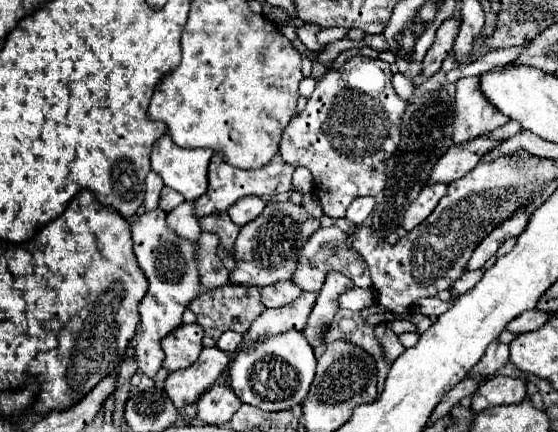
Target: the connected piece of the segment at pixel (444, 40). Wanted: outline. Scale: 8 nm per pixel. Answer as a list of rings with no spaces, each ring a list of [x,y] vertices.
[[[452,16],[452,18],[442,22],[442,26],[436,32],[436,40],[434,40],[432,48],[426,52],[426,58],[422,62],[424,74],[422,74],[422,78],[418,78],[418,82],[414,82],[414,86],[420,86],[422,82],[426,82],[432,74],[436,74],[440,70],[442,60],[450,54],[450,50],[454,46],[454,40],[456,40],[456,36],[460,32],[460,24],[462,24],[460,16],[458,18]]]

